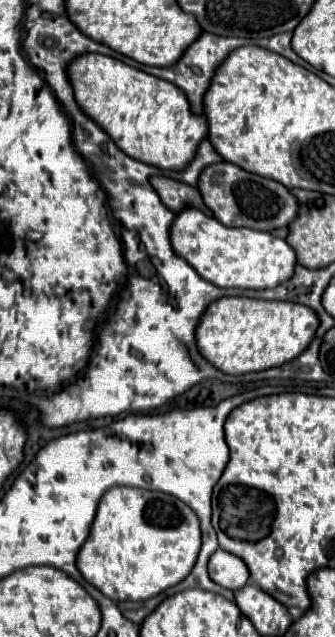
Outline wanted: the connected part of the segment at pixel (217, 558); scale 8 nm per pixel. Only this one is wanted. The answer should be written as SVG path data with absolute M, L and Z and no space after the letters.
M217 550L215 554L211 554L207 568L209 568L209 578L229 590L239 590L249 580L247 566L237 556L225 550Z

